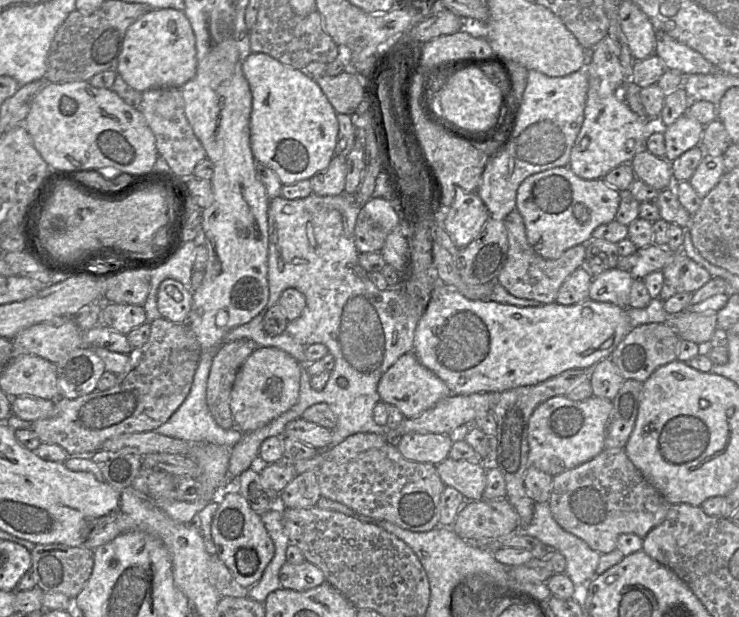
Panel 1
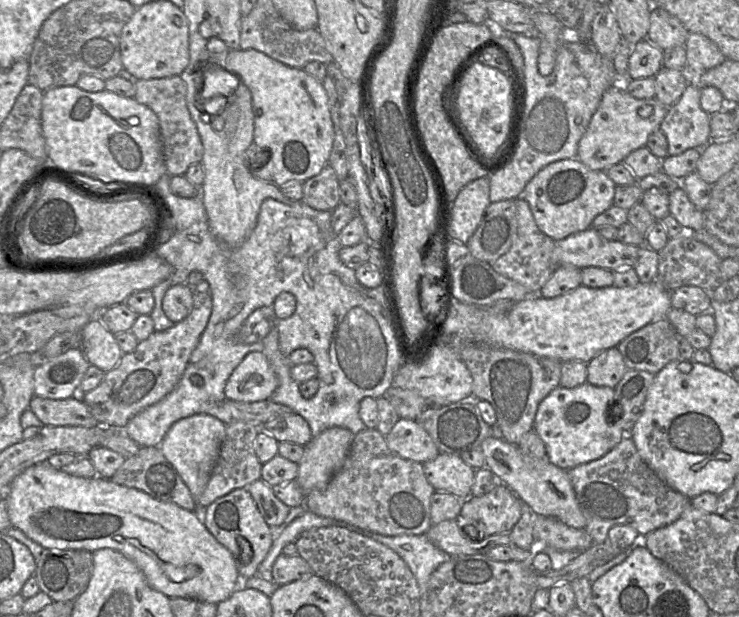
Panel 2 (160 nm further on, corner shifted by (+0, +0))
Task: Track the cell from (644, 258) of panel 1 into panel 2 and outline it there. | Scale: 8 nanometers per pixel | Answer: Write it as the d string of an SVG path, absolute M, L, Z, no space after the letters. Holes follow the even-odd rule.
M589 227L555 241L552 262L555 266L601 267L616 271L634 268L638 255L639 246L606 240L596 228Z

